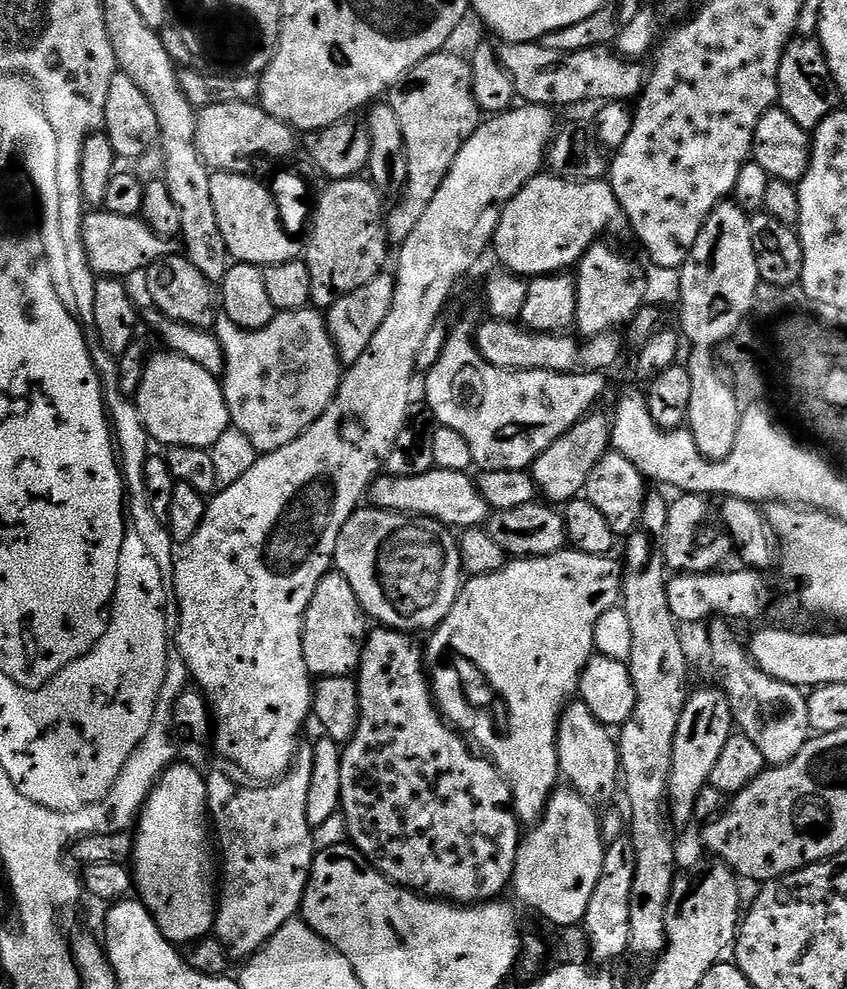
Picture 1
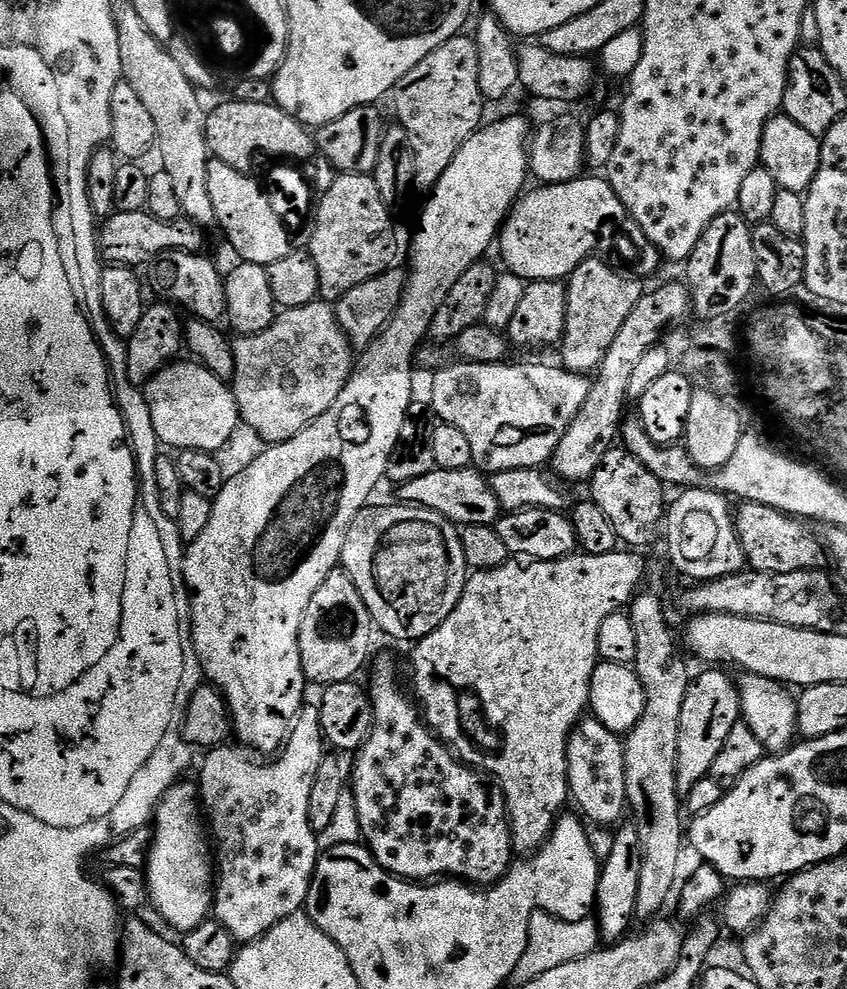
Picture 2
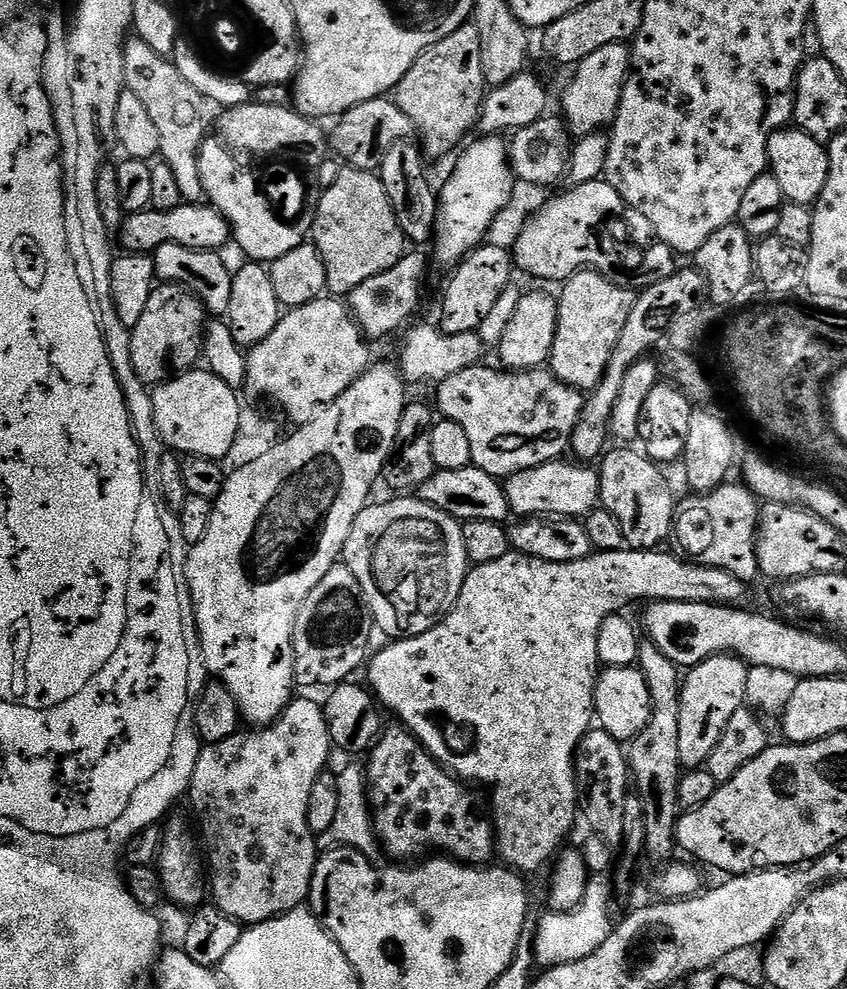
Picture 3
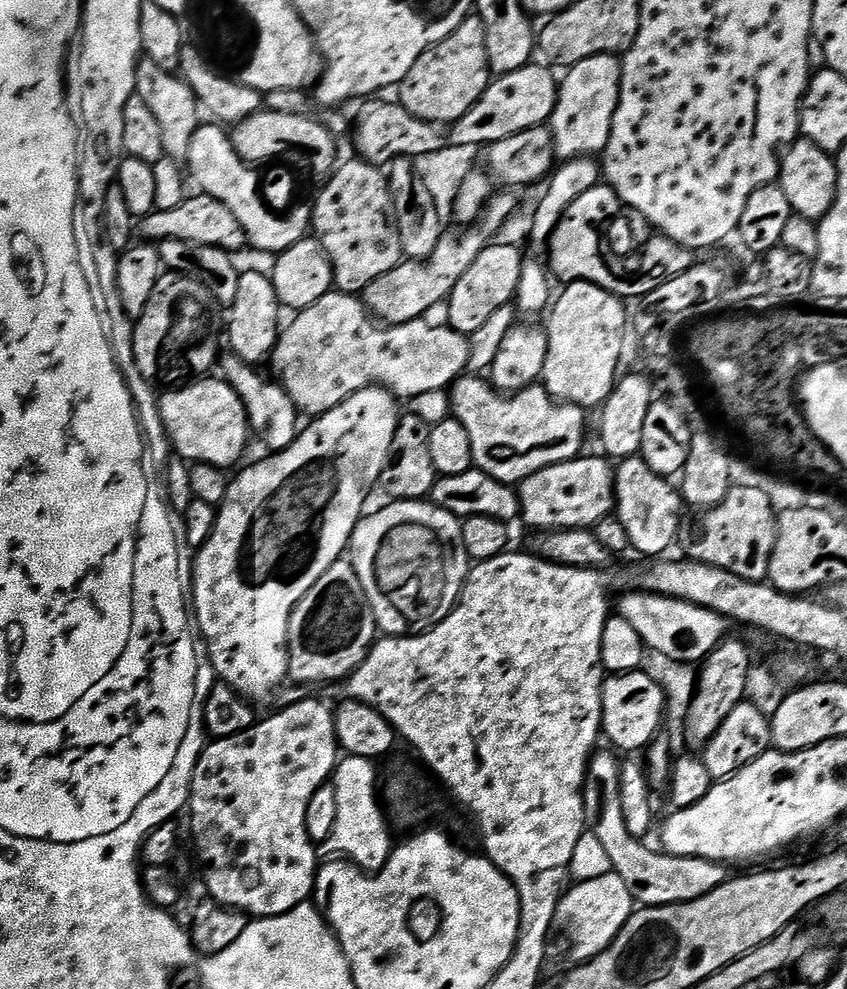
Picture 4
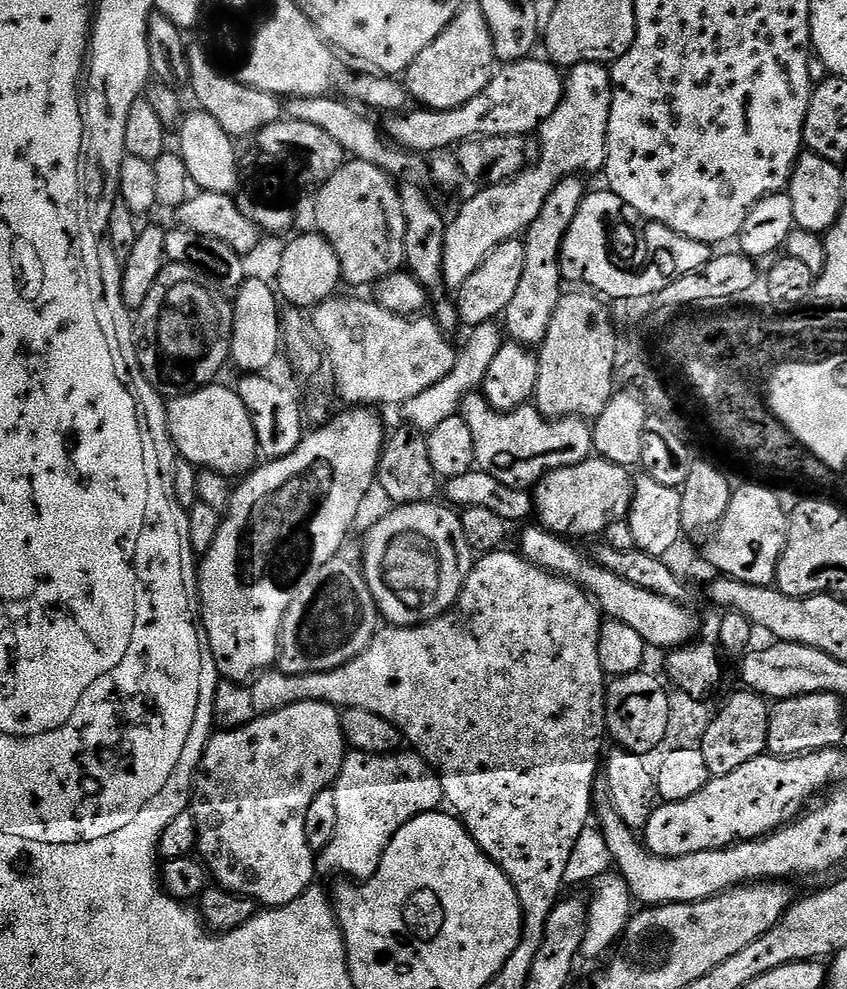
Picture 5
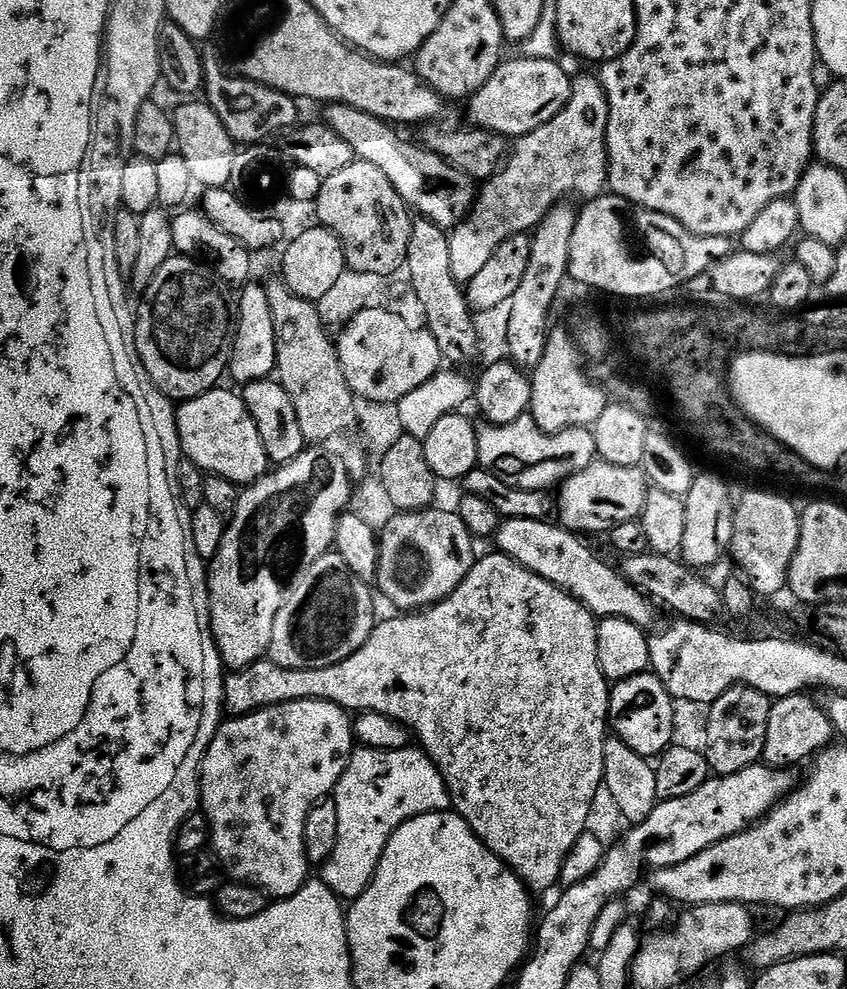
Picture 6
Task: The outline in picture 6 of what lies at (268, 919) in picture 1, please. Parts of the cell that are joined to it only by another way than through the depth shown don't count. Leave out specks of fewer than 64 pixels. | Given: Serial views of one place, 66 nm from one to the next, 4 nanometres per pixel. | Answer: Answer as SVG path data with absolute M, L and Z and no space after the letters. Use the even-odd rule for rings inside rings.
M303 700L302 702L286 702L278 706L264 708L260 712L252 712L249 716L234 716L225 719L219 725L213 740L203 749L203 760L200 764L198 804L205 818L208 819L208 834L210 837L211 855L220 859L220 867L224 869L228 880L236 880L246 886L254 886L262 890L270 898L287 900L289 896L298 894L298 890L310 879L310 865L308 855L304 849L304 823L306 814L320 800L331 797L336 790L336 783L342 778L342 774L348 765L348 759L354 751L354 737L352 734L353 717L345 709L340 708L334 702L325 700Z

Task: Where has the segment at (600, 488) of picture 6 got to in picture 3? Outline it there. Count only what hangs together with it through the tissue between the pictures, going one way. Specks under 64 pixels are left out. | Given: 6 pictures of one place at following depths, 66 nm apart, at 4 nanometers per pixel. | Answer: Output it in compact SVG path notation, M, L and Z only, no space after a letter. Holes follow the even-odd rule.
M567 459L551 460L530 470L518 470L518 474L503 481L508 499L508 511L513 517L566 516L584 518L600 504L600 474L595 467L580 462L567 464Z

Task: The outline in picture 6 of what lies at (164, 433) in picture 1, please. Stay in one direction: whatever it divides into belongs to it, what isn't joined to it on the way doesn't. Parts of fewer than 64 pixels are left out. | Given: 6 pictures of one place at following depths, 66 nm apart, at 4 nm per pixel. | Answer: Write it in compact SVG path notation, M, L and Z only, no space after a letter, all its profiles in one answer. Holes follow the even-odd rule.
M217 386L193 400L183 401L176 408L176 429L183 455L193 460L205 474L221 476L237 486L247 486L267 476L270 471L270 461L266 450L262 450L262 438L258 438L258 426L254 426L254 418L250 418L243 399L237 393L235 396L227 392L224 386Z

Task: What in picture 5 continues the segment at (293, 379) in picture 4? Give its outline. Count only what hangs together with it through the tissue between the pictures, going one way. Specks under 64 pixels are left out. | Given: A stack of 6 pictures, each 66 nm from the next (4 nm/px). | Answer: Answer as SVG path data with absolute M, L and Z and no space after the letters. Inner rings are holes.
M333 298L325 300L319 308L315 309L310 316L310 328L313 333L320 332L319 339L322 341L323 351L326 353L326 364L330 369L332 367L332 380L336 383L336 392L345 400L348 406L377 406L376 404L396 404L403 406L410 398L414 398L418 394L422 394L422 390L430 390L430 386L434 386L442 378L446 378L446 374L450 374L450 370L454 370L454 362L456 361L458 352L452 344L447 340L445 329L436 323L435 319L416 320L420 318L409 318L406 316L395 316L390 310L386 310L375 299L368 300L340 300L341 298Z

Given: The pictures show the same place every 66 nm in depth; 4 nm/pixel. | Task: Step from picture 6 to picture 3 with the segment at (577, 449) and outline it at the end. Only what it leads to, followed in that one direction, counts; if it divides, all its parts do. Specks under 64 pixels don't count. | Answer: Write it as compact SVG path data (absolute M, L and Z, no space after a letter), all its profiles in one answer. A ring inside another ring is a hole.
M477 366L458 370L450 378L439 381L435 407L446 420L458 422L470 437L470 454L475 467L486 470L486 474L507 478L518 474L518 470L530 470L551 460L561 459L569 451L575 424L584 406L585 397L580 389L566 386L548 370L514 372Z

